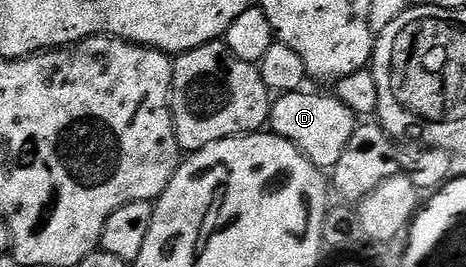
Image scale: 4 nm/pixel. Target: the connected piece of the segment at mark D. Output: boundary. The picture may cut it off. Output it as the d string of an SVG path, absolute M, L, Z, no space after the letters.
M309 91L278 95L269 109L268 127L273 135L287 138L287 142L296 146L316 168L331 170L339 162L343 146L351 142L351 134L355 134L359 118L336 95L320 96Z

